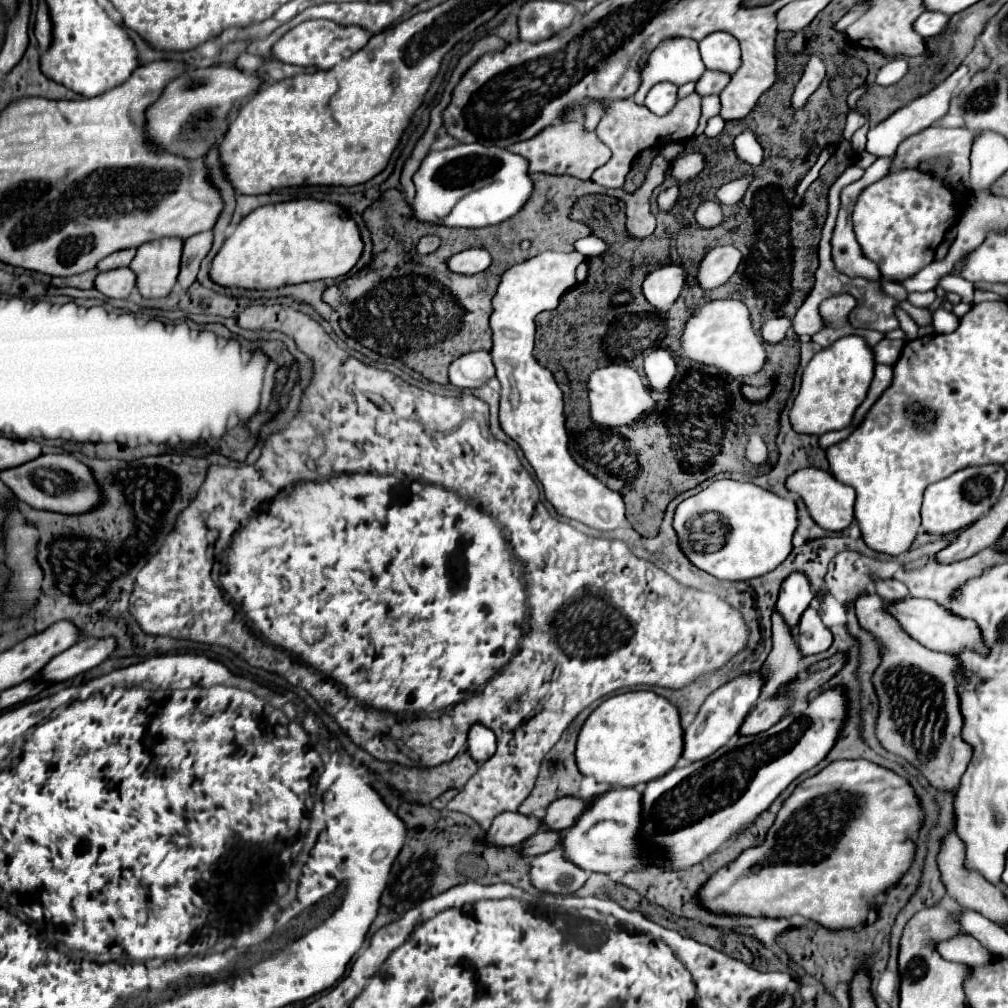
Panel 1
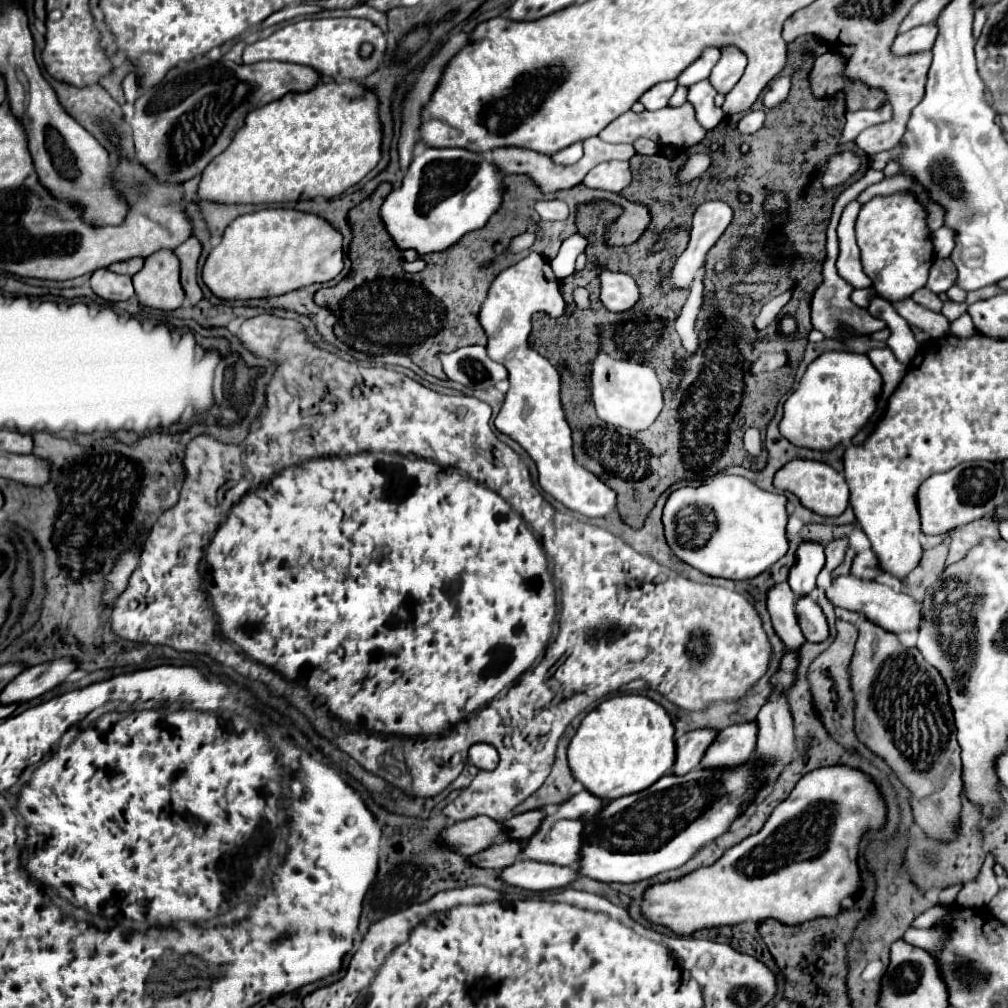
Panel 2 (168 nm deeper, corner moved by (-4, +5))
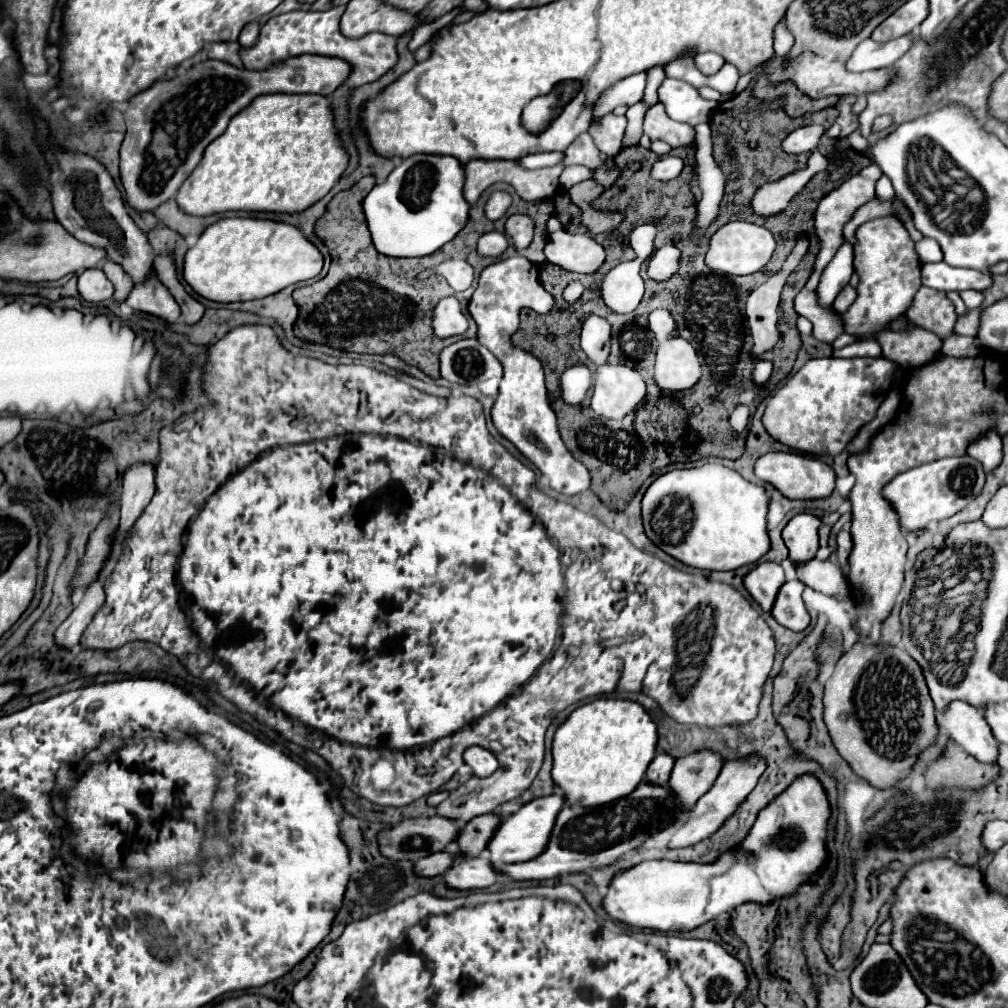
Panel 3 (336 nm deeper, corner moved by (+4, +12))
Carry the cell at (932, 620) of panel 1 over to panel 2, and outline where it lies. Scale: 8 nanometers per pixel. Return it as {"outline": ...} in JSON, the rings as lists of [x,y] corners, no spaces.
{"outline":[[[886,573],[885,582],[857,579],[853,575],[845,575],[845,577],[833,579],[833,583],[825,591],[825,595],[835,607],[843,607],[847,611],[863,613],[871,623],[877,623],[885,631],[891,631],[891,633],[909,631],[909,629],[917,631],[921,625],[921,609],[913,597],[895,591],[895,580],[897,579],[888,573]]]}

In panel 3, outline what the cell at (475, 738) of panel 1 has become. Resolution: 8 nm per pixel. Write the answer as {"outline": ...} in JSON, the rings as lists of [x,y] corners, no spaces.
{"outline":[[[471,746],[471,748],[467,748],[465,754],[463,754],[463,758],[465,758],[465,762],[473,768],[473,774],[479,776],[479,778],[493,774],[493,772],[499,768],[499,762],[497,762],[497,758],[493,756],[493,752],[489,752],[489,750],[481,748],[481,746]]]}

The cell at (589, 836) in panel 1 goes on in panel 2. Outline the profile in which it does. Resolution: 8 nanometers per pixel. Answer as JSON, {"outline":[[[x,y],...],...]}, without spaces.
{"outline":[[[581,791],[575,797],[571,797],[569,801],[565,801],[557,813],[543,817],[539,829],[523,843],[521,855],[533,861],[541,861],[541,863],[549,863],[549,861],[561,861],[555,865],[567,865],[567,867],[575,867],[577,859],[579,859],[579,847],[581,847],[581,831],[587,819],[591,819],[599,809],[603,807],[603,801],[593,797],[589,791]]]}

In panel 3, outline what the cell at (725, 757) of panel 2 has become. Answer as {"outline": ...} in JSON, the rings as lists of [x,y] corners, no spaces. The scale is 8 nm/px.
{"outline":[[[705,748],[675,762],[669,786],[677,792],[677,796],[681,796],[685,812],[689,812],[701,794],[705,794],[717,780],[723,766],[721,758],[723,754],[719,750],[713,752],[711,748]]]}

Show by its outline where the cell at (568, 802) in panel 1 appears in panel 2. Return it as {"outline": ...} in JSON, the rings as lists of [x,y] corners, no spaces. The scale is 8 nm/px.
{"outline":[[[535,809],[535,811],[513,815],[511,819],[505,819],[501,827],[505,827],[505,833],[509,835],[509,839],[525,841],[529,839],[529,835],[533,835],[533,831],[537,831],[541,819],[543,819],[543,813]]]}

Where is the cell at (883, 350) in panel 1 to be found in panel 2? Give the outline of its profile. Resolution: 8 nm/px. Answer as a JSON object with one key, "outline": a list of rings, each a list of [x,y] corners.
{"outline":[[[885,347],[885,349],[869,349],[865,355],[875,365],[875,369],[883,375],[883,381],[885,381],[883,383],[883,399],[887,401],[891,397],[893,389],[905,377],[907,367],[895,359],[895,355],[893,355],[893,351],[889,347]]]}

